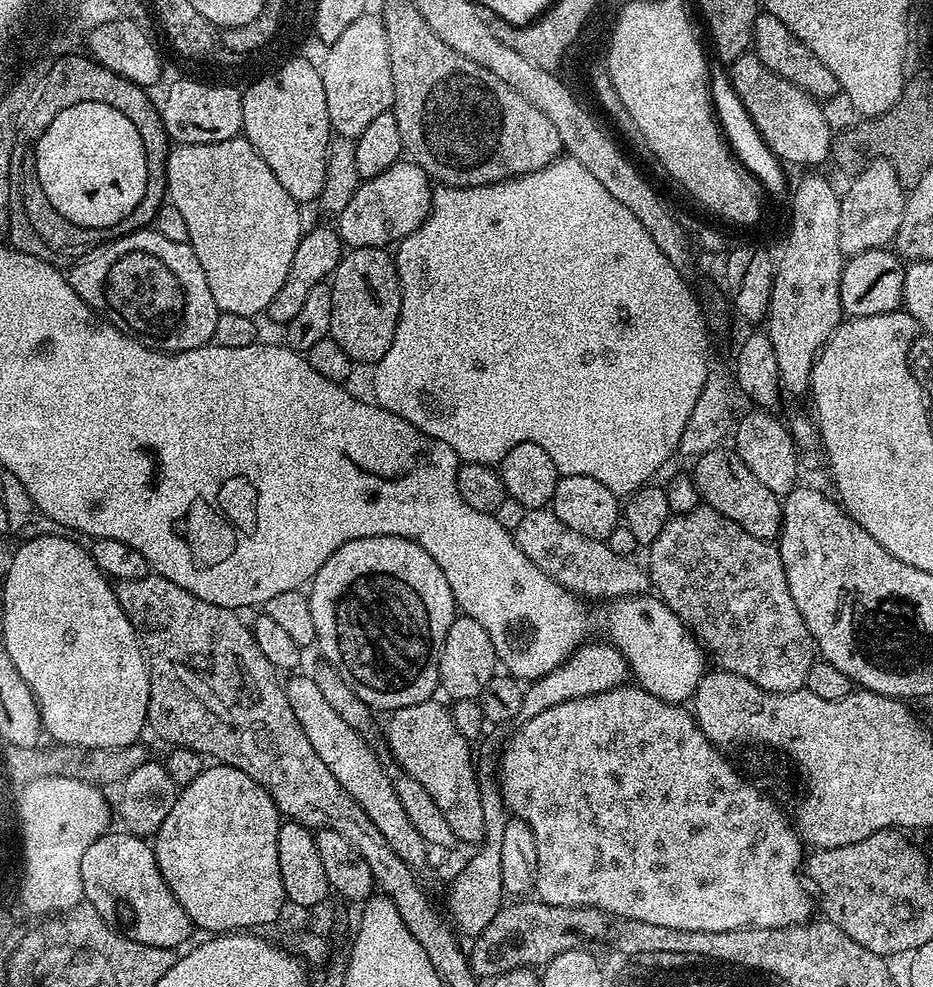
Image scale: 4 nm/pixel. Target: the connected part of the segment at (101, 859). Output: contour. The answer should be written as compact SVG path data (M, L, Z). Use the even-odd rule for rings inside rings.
M109 830L99 836L82 854L82 890L84 900L94 910L98 910L101 921L111 921L116 907L132 911L134 922L128 935L132 940L146 946L179 949L179 944L187 945L194 933L194 925L186 910L174 898L162 870L158 870L155 847L143 836L133 836L127 830Z

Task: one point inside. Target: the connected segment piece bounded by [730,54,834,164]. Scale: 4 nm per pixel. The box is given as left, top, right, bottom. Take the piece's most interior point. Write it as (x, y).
(774, 105)

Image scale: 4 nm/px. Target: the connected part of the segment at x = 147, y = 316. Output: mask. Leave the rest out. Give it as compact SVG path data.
M154 230L130 232L101 243L99 248L84 253L75 261L72 269L67 269L68 284L97 314L109 320L116 328L136 337L137 340L162 352L185 352L213 343L214 325L220 317L220 307L210 294L206 274L194 254L191 244L170 242Z

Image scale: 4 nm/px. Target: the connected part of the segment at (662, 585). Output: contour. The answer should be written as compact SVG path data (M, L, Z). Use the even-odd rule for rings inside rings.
M701 506L669 515L662 534L647 545L646 552L646 571L655 595L688 627L717 669L738 674L767 692L786 693L804 688L806 674L810 674L810 666L818 658L816 641L802 614L798 614L798 606L794 606L780 549L775 543L754 538L754 534L746 534L726 514Z

